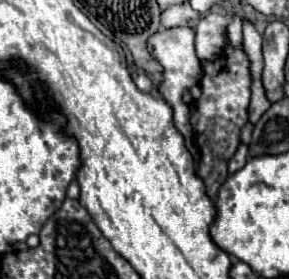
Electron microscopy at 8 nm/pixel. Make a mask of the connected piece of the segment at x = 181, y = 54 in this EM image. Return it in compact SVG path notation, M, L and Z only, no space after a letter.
M189 26L181 28L171 28L171 30L161 30L149 38L149 50L151 54L159 60L163 66L163 82L161 82L161 96L173 106L175 112L175 126L185 138L193 138L193 128L189 124L189 106L183 104L181 94L185 88L199 84L201 80L201 62L195 54L195 32Z

